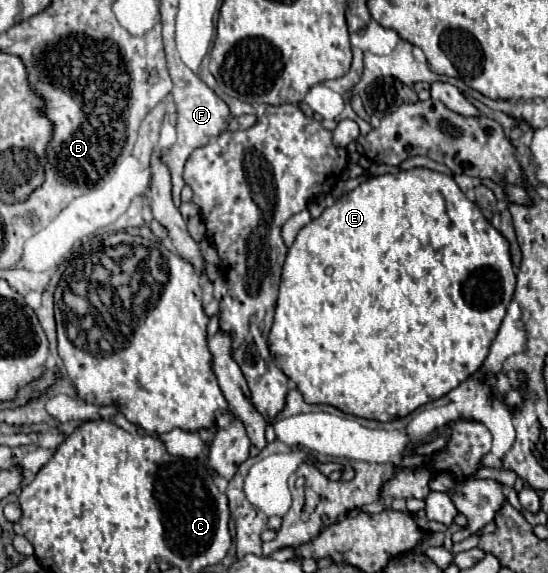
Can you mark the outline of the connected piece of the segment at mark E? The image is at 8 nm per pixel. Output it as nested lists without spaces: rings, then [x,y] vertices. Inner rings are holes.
[[[410,168],[398,174],[376,176],[362,182],[350,194],[338,198],[334,206],[322,212],[320,218],[312,220],[298,232],[282,268],[276,316],[268,336],[270,354],[274,356],[276,366],[290,380],[296,382],[308,404],[330,404],[358,418],[390,422],[396,418],[404,418],[420,406],[446,396],[450,390],[458,388],[464,380],[468,380],[482,368],[484,360],[490,354],[490,346],[498,334],[506,308],[512,300],[514,286],[516,274],[512,270],[508,240],[484,218],[482,210],[466,198],[466,194],[458,188],[452,176],[428,168]]]

